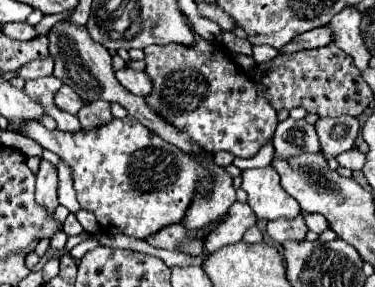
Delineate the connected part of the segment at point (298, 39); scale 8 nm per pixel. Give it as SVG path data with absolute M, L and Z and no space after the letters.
M323 26L323 28L315 28L315 30L309 30L309 32L295 36L279 52L299 52L299 50L307 50L307 48L321 48L321 46L327 46L329 42L331 42L331 34Z

